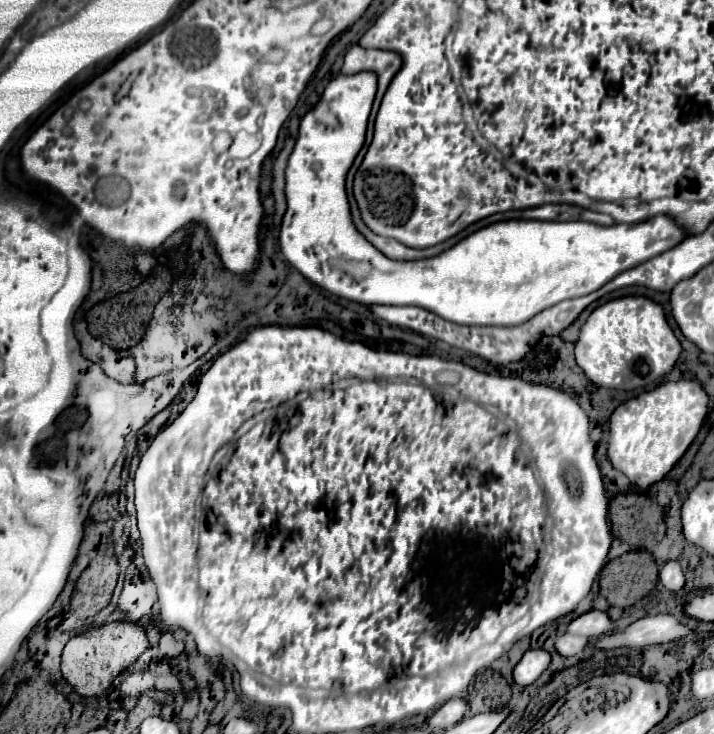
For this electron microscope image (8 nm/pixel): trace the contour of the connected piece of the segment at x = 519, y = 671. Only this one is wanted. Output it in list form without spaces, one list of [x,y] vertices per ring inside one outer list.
[[[528,650],[522,660],[514,666],[514,682],[520,684],[520,686],[528,686],[528,684],[534,684],[540,674],[548,668],[550,664],[550,654],[544,652],[544,650]]]

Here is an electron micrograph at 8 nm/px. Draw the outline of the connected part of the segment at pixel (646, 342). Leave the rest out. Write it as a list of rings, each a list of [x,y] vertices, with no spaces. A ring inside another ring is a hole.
[[[644,296],[616,298],[592,310],[576,342],[576,362],[598,386],[634,390],[666,376],[682,352],[680,340],[666,322],[664,308]]]

